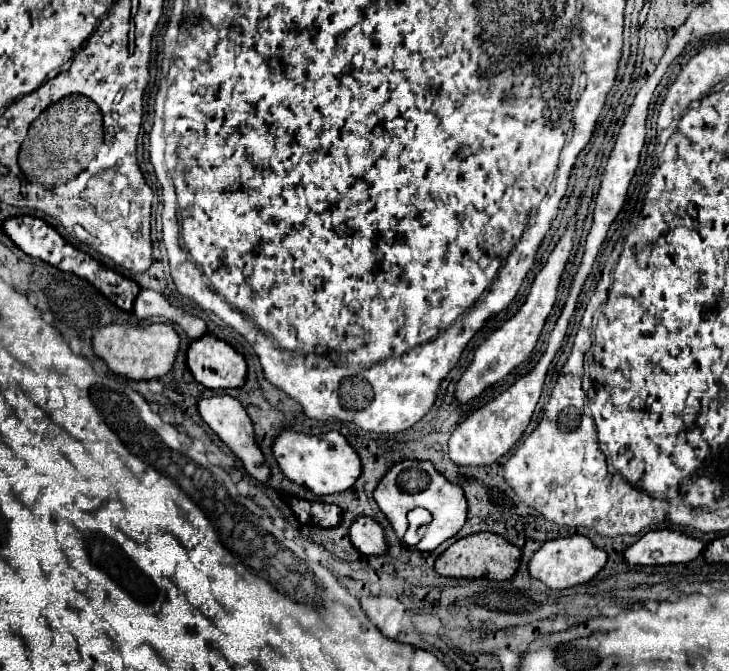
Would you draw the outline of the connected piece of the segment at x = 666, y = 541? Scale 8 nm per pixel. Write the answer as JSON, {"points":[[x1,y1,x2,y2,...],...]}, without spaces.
{"points":[[656,529,648,531,640,541,624,551,624,559,630,565,668,565,694,561,704,549,700,539,688,537,680,531]]}

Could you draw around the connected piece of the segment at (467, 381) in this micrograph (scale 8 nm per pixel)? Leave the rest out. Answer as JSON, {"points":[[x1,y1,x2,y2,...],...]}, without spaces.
{"points":[[570,219,568,231,564,233,564,237,556,245,556,249,550,253,548,263,544,265,544,269,536,275,536,279,534,279,534,283,530,287,530,293,526,297,526,303,518,309,518,313,512,319,508,319,500,329,490,333,490,337,476,349,470,367,466,369,466,373,462,375,462,379,456,385,456,399,460,403,466,403,466,401,478,397,486,387,490,387,496,381,504,379,512,369,516,369,532,353,532,349,534,349,534,345,536,345,536,341,540,337,540,331,544,327,544,321,546,321,546,317,548,317,548,313,550,313,550,309,554,305,560,275,562,275,564,265,566,265,566,261,570,257,570,251,572,251,574,223,576,223,576,219]]}

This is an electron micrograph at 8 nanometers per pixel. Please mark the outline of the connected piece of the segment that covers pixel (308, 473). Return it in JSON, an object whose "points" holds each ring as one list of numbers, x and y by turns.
{"points":[[282,431,274,439,272,451,282,473,296,485,310,489,316,497,342,493,350,489,356,483,356,479,362,475,362,463,358,453,350,447,350,443,338,431,322,433,318,437,294,433,294,431]]}

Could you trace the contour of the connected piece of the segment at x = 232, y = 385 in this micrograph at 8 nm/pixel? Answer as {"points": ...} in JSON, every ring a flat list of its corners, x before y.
{"points":[[210,333,190,345,188,369,208,389,236,389,246,381,244,357]]}

